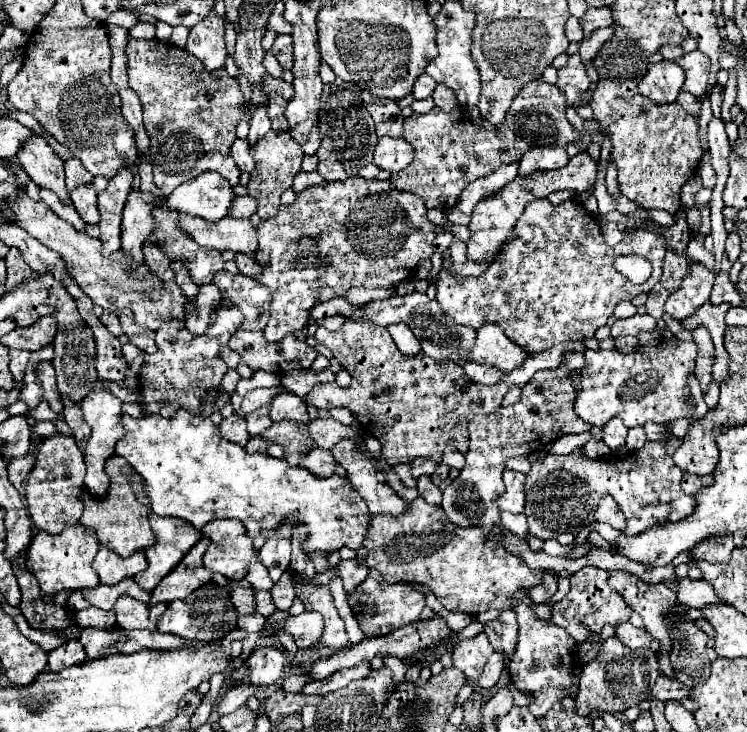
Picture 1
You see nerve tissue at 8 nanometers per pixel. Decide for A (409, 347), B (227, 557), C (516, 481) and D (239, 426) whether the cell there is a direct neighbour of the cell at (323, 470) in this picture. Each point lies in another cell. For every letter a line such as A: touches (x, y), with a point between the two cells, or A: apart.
A: apart
B: apart
C: apart
D: apart

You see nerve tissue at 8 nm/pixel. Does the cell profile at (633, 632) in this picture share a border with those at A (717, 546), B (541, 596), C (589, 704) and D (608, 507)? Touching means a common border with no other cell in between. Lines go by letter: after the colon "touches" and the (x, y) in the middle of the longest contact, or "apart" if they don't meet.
A: apart
B: apart
C: touches (628, 646)
D: apart

